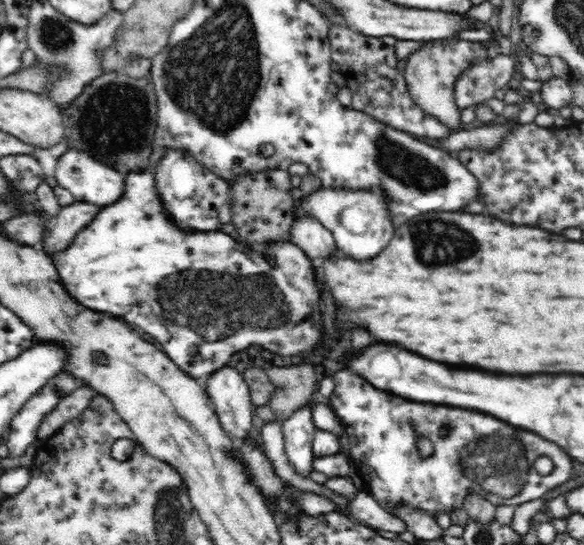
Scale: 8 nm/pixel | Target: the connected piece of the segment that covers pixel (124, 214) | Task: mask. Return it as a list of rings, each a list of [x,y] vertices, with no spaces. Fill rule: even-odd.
[[[131,172],[131,174],[125,177],[125,192],[123,192],[123,196],[115,204],[102,208],[97,216],[95,216],[95,220],[89,226],[85,226],[85,228],[79,231],[77,237],[71,242],[71,246],[55,253],[51,257],[53,264],[57,267],[58,282],[60,282],[66,294],[73,298],[74,302],[82,304],[84,308],[97,311],[99,314],[109,314],[113,317],[121,316],[123,321],[138,326],[141,328],[142,334],[147,333],[148,339],[152,339],[156,344],[160,344],[162,351],[182,371],[185,371],[194,379],[200,376],[208,378],[210,374],[227,365],[233,353],[241,352],[241,350],[245,350],[249,346],[261,346],[261,348],[265,348],[269,352],[275,352],[275,354],[279,354],[283,358],[287,358],[287,356],[289,358],[293,356],[303,357],[303,354],[305,355],[307,352],[314,352],[316,348],[321,348],[321,344],[323,344],[323,338],[321,338],[323,336],[323,332],[321,332],[323,330],[323,322],[321,322],[321,310],[319,310],[319,304],[317,304],[317,292],[313,292],[313,280],[309,280],[309,264],[311,264],[311,259],[307,256],[307,253],[303,252],[303,260],[297,258],[297,268],[275,266],[255,247],[252,248],[240,240],[235,240],[229,234],[224,234],[223,231],[183,232],[181,228],[177,228],[177,223],[171,220],[171,216],[165,214],[166,211],[161,202],[159,194],[155,189],[154,175],[149,174],[149,172]],[[291,278],[297,282],[297,290],[283,290],[285,284]],[[199,328],[203,332],[215,332],[215,336],[207,334],[209,340],[203,340],[201,334],[197,332]]]

